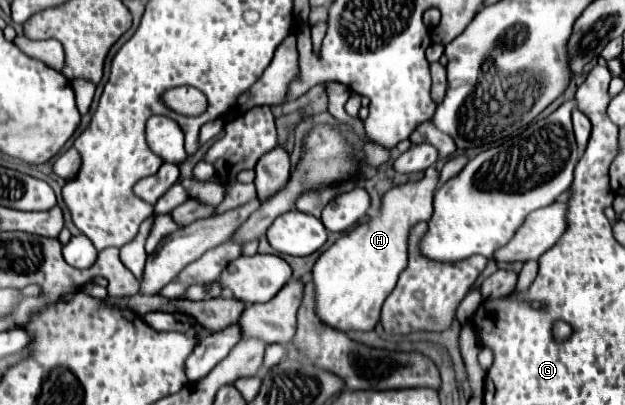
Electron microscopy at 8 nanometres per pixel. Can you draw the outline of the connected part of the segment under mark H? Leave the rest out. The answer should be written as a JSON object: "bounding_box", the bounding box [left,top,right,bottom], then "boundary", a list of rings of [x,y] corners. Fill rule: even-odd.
{"bounding_box":[313,168,439,332],"boundary":[[[427,168],[421,180],[393,186],[383,196],[377,218],[369,218],[365,224],[343,234],[329,250],[325,250],[319,256],[313,268],[313,282],[317,288],[317,314],[325,324],[339,328],[343,332],[375,328],[385,298],[395,288],[399,274],[407,268],[407,238],[409,238],[411,228],[419,222],[427,222],[433,216],[433,194],[437,190],[437,184],[439,184],[439,172],[435,168]]]}

